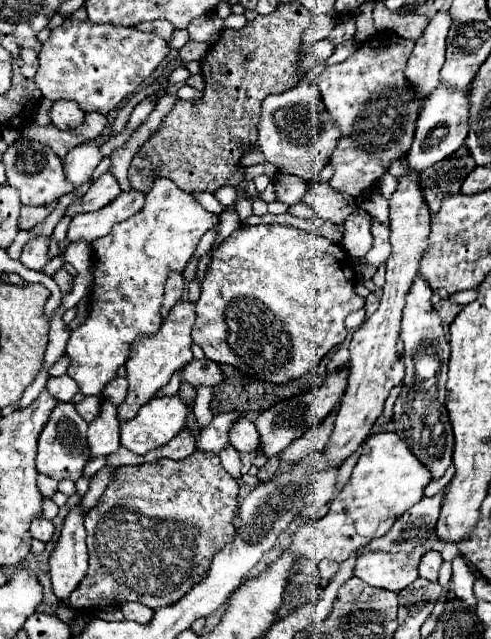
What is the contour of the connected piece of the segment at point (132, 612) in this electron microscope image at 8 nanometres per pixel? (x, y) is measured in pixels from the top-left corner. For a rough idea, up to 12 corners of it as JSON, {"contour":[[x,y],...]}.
{"contour":[[122,603],[130,621],[150,621],[154,611],[142,603]]}

